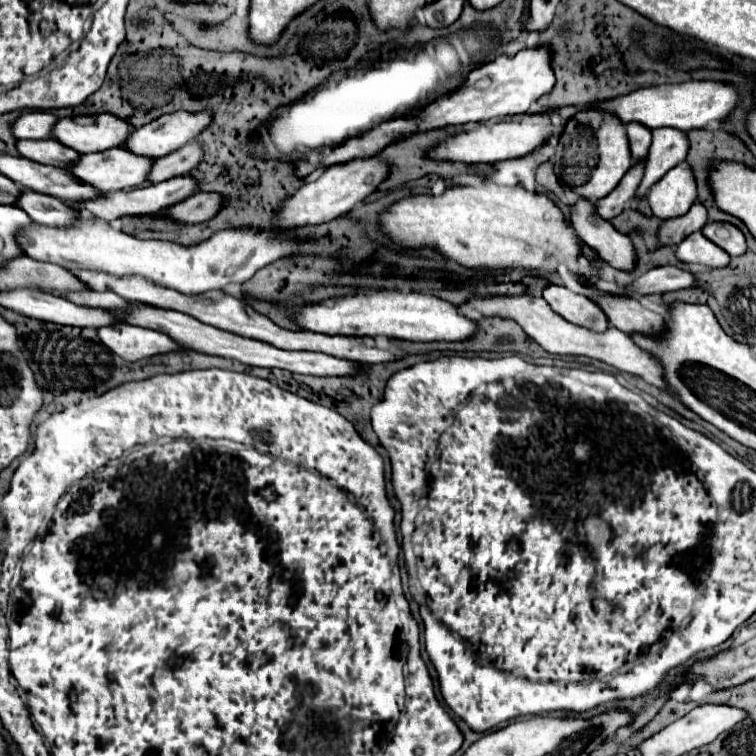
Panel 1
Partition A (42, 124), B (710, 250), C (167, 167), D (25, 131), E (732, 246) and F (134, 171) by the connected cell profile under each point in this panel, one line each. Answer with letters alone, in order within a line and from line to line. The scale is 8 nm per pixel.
A D
B
C
E
F

